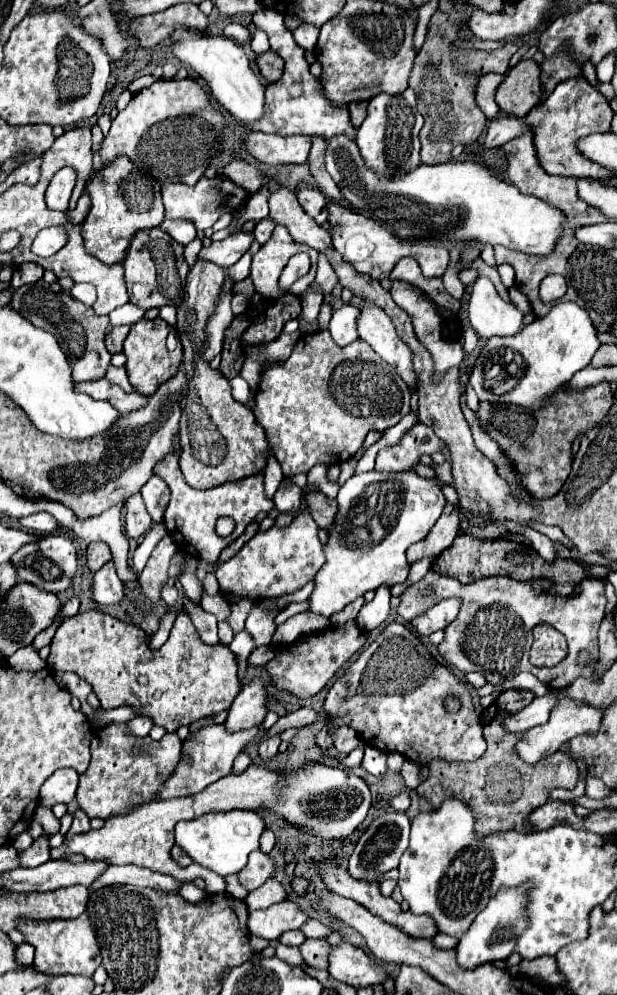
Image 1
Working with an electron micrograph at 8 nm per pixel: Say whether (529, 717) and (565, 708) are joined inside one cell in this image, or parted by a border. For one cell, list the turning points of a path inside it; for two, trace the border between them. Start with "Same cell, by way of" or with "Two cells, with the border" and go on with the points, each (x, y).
Two cells, with the border (525, 733), (530, 728), (534, 728), (534, 726), (546, 724), (550, 719), (551, 711), (555, 706), (555, 695), (553, 695), (552, 691)

